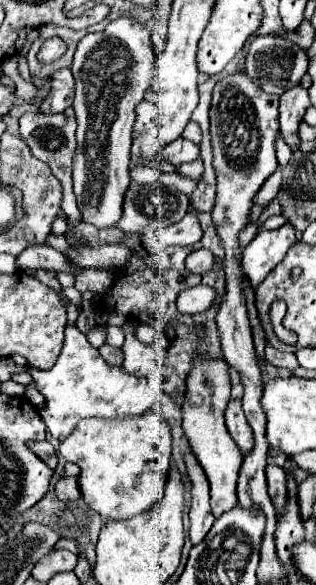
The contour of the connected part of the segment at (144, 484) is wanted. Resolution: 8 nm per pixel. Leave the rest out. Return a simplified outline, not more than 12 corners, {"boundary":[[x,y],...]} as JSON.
{"boundary":[[83,419],[59,453],[119,521],[163,497],[169,423]]}

